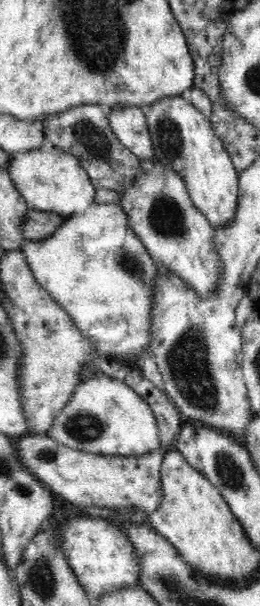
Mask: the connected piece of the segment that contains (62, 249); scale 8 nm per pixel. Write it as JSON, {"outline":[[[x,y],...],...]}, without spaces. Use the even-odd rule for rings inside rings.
{"outline":[[[95,202],[82,214],[64,218],[64,222],[48,238],[24,240],[20,250],[38,284],[64,309],[82,337],[91,341],[99,355],[130,357],[138,362],[142,352],[150,351],[154,282],[161,267],[140,242],[140,237],[130,227],[128,217],[118,203]]]}

